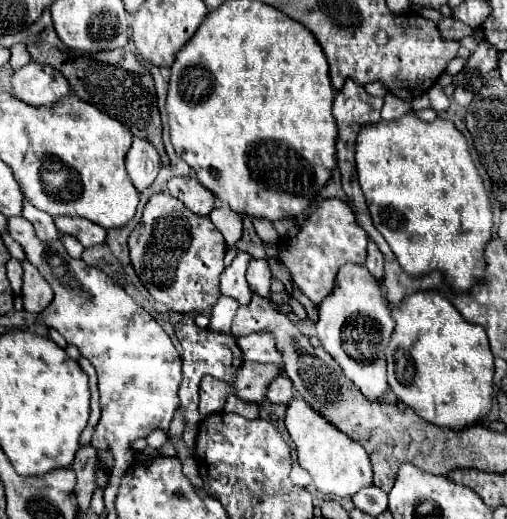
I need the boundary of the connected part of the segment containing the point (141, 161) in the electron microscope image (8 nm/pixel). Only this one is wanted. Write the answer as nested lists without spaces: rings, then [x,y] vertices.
[[[134,138],[128,154],[126,154],[126,168],[128,174],[136,186],[138,192],[146,190],[158,176],[158,170],[162,168],[160,156],[156,148],[140,138]]]

